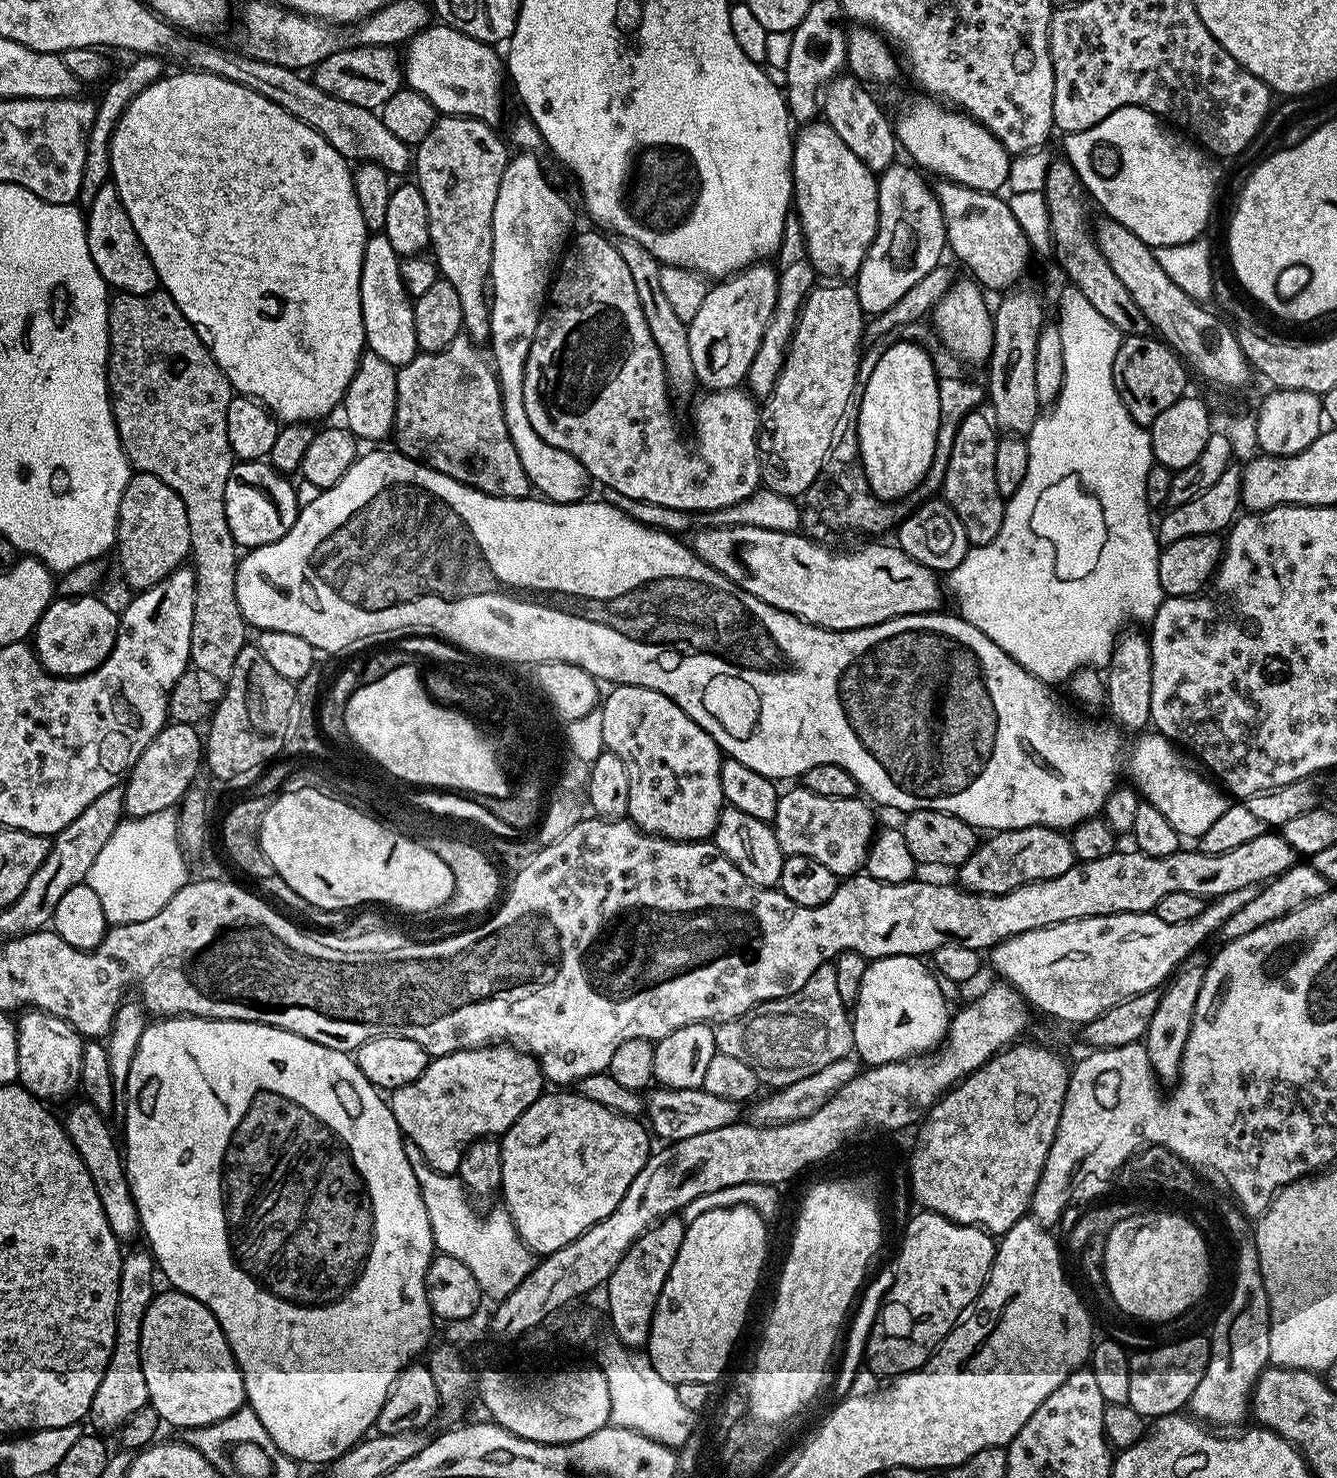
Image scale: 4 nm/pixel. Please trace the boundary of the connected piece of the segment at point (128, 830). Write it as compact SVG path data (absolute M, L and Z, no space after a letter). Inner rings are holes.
M173 808L126 818L90 866L85 883L102 903L107 923L129 924L152 918L189 881L186 854L179 841L179 815Z

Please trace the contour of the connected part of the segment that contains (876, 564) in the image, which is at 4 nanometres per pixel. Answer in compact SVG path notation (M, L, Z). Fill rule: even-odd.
M731 525L723 527L724 528L704 528L693 540L690 540L691 547L694 549L696 555L706 561L714 570L718 570L718 574L727 576L728 579L734 581L737 588L754 594L762 602L766 602L778 610L794 613L798 619L805 620L807 624L813 624L819 628L829 628L835 632L845 632L846 630L881 624L882 622L893 620L899 616L913 616L914 614L922 614L923 612L935 612L941 607L940 588L942 592L942 584L941 581L940 584L936 581L939 580L937 573L931 572L926 566L922 566L918 562L911 560L895 543L868 544L865 548L858 549L857 552L831 552L831 550L833 550L831 547L825 546L823 543L819 543L807 535L805 535L805 537L800 536L801 533L799 531L779 532L778 530L755 528L750 525Z

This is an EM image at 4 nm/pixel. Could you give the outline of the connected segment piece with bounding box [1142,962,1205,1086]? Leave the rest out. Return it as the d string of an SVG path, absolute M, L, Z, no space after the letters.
M1188 962L1177 967L1171 979L1163 985L1158 1010L1154 1010L1154 1018L1150 1018L1150 1026L1142 1041L1146 1054L1150 1058L1150 1066L1161 1085L1175 1085L1180 1078L1182 1054L1186 1050L1186 1038L1190 1038L1194 1010L1198 1006L1198 994L1202 990L1204 981L1205 965L1192 963Z

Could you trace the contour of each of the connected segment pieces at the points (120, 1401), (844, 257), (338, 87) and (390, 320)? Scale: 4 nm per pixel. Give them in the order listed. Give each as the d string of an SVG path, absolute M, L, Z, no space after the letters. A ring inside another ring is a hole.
M143 1247L133 1252L125 1251L120 1261L120 1277L118 1278L118 1306L116 1307L116 1333L112 1357L104 1367L102 1382L98 1382L98 1390L94 1390L94 1402L90 1406L87 1419L97 1433L115 1433L134 1414L134 1410L142 1410L148 1404L146 1390L146 1374L142 1374L140 1361L140 1343L142 1342L142 1318L150 1306L154 1289L157 1287L158 1265L151 1253Z
M812 122L797 131L792 145L792 190L794 208L804 227L806 250L817 273L824 276L855 277L866 258L872 239L876 237L878 210L877 177L851 152L850 146L826 122Z
M383 44L341 48L316 64L314 83L326 94L342 98L342 102L354 102L354 106L379 110L405 83L402 60L396 57L396 52L395 47Z
M383 234L369 235L362 258L360 301L364 319L364 339L367 350L399 366L408 364L418 355L414 334L414 303L403 286L400 262L402 257L390 246L390 238Z

